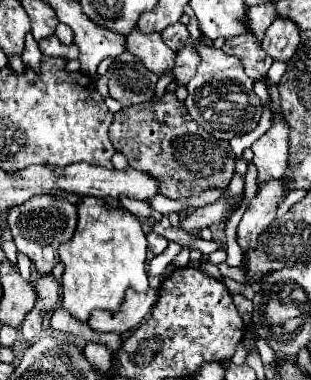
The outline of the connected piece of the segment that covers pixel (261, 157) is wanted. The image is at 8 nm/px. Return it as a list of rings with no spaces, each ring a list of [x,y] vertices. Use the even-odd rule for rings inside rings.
[[[277,86],[269,88],[271,100],[273,100],[273,126],[251,146],[253,150],[253,164],[257,166],[257,186],[263,186],[269,180],[279,180],[285,176],[287,168],[287,140],[289,140],[289,128],[283,122],[279,114],[279,92]]]

